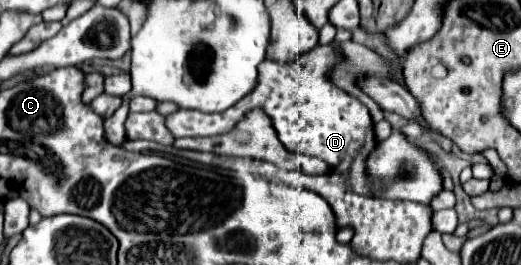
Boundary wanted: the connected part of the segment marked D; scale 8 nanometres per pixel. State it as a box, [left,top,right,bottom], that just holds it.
[166,41,384,197]

